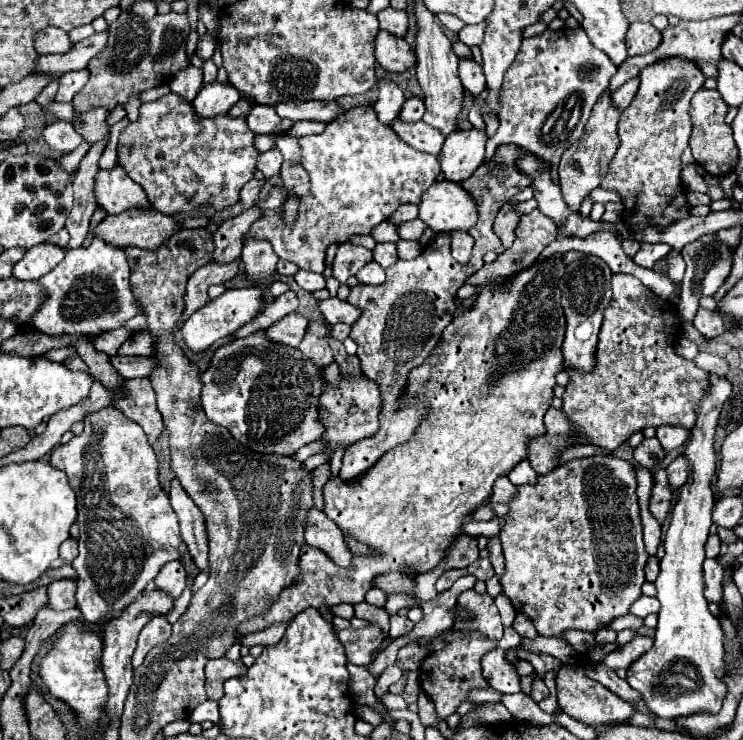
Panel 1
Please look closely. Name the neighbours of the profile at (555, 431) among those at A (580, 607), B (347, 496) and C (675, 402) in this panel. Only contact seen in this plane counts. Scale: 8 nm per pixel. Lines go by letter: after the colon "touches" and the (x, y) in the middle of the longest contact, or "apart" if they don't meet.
A: touches (547, 472)
B: touches (539, 434)
C: touches (569, 422)

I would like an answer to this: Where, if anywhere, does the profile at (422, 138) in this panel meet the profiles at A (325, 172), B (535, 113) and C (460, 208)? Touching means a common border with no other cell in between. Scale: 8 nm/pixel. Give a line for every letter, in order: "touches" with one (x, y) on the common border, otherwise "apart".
A: touches (410, 144)
B: apart
C: apart

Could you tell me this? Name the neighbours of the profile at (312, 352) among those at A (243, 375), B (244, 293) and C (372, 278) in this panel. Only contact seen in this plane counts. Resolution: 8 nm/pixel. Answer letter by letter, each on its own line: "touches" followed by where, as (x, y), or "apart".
A: touches (309, 360)
B: apart
C: apart

